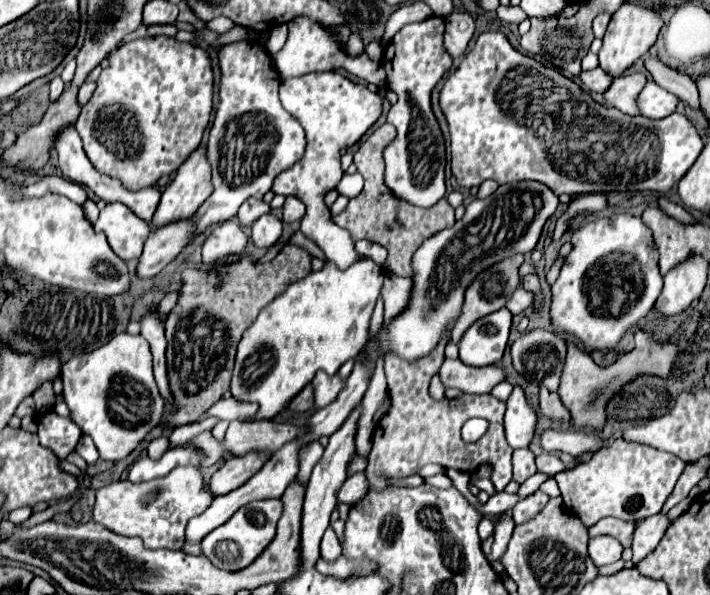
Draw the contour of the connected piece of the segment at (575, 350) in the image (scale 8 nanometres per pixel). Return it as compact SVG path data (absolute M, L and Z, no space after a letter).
M636 331L634 339L636 339L634 351L622 355L614 365L610 365L606 369L598 367L582 347L578 347L576 343L568 343L568 353L566 353L564 371L560 377L558 395L560 395L562 403L570 409L572 421L576 427L588 427L590 425L592 429L600 429L606 421L606 417L604 417L606 401L614 393L618 393L622 385L632 381L636 375L668 377L672 373L674 359L678 357L678 347L674 343L658 343L644 331Z

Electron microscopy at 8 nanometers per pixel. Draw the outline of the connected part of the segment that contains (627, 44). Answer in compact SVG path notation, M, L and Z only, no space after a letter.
M624 3L610 19L610 25L604 35L604 45L600 49L600 67L608 71L608 75L618 77L622 71L626 71L630 65L634 65L654 43L664 25L664 19L638 3Z

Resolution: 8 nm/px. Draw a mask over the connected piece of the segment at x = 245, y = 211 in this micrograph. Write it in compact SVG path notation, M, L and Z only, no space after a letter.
M248 199L242 203L242 207L238 209L238 219L242 223L242 227L250 227L256 219L260 219L262 215L270 213L270 205L266 205L260 199Z

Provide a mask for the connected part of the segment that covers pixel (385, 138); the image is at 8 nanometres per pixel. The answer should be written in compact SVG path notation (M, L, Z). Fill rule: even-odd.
M384 123L354 153L354 165L358 167L358 173L364 177L366 183L364 183L362 193L358 197L350 199L346 209L340 213L340 227L348 229L354 241L368 239L368 241L374 241L374 243L386 247L388 273L394 273L400 277L412 277L412 255L424 243L424 239L430 239L432 235L436 235L436 231L452 227L454 209L446 199L440 199L430 209L420 209L420 207L414 207L414 205L390 195L388 187L384 185L382 151L394 137L396 137L396 129L390 123Z

